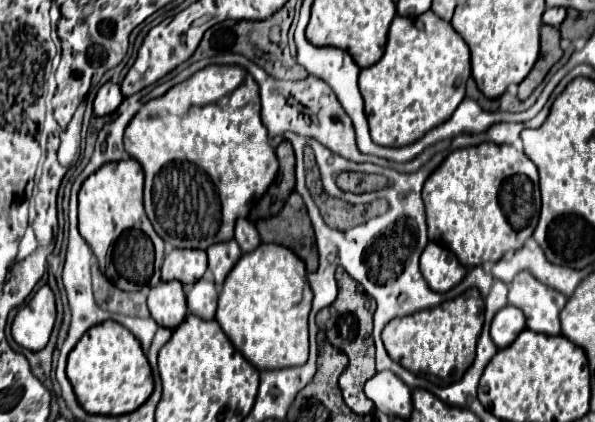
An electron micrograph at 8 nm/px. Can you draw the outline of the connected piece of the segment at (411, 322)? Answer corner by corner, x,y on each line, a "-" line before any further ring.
470,288
458,298
442,302
438,308
420,310
404,318
390,320
382,330
382,342
390,358
412,374
424,376
438,386
450,386
458,382
474,362
482,322
484,300
476,288

